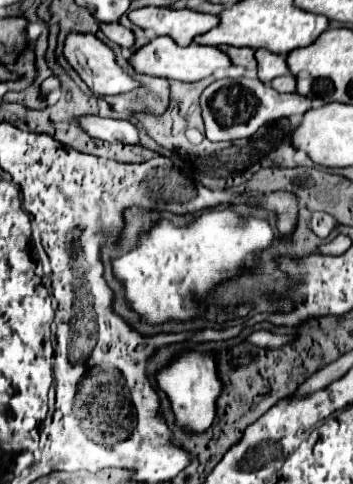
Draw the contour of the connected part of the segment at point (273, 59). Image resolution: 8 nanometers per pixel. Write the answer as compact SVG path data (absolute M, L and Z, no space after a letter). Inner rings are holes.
M257 49L255 51L255 59L257 59L257 77L263 83L269 83L271 79L289 73L287 63L285 63L285 55L275 55L271 51Z

